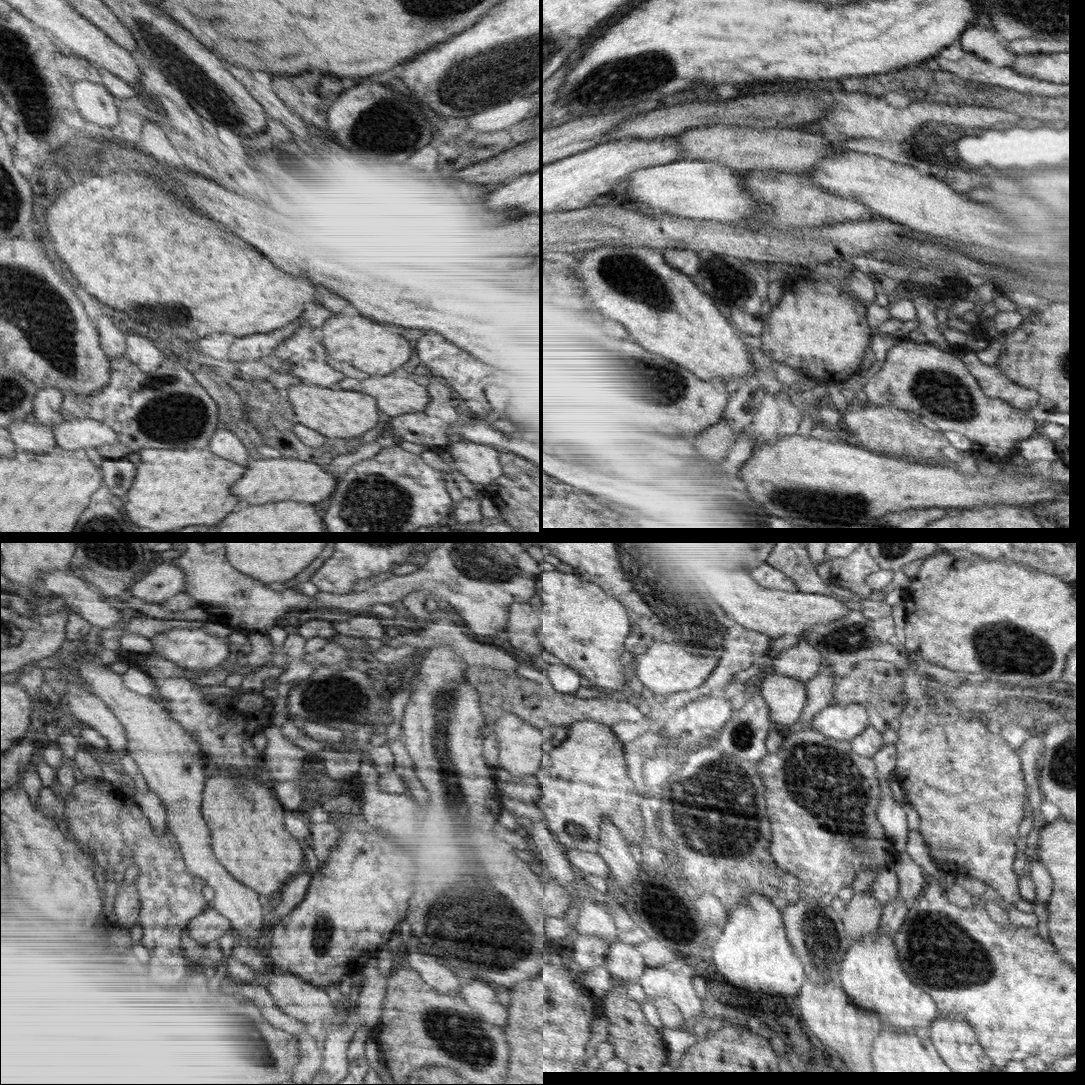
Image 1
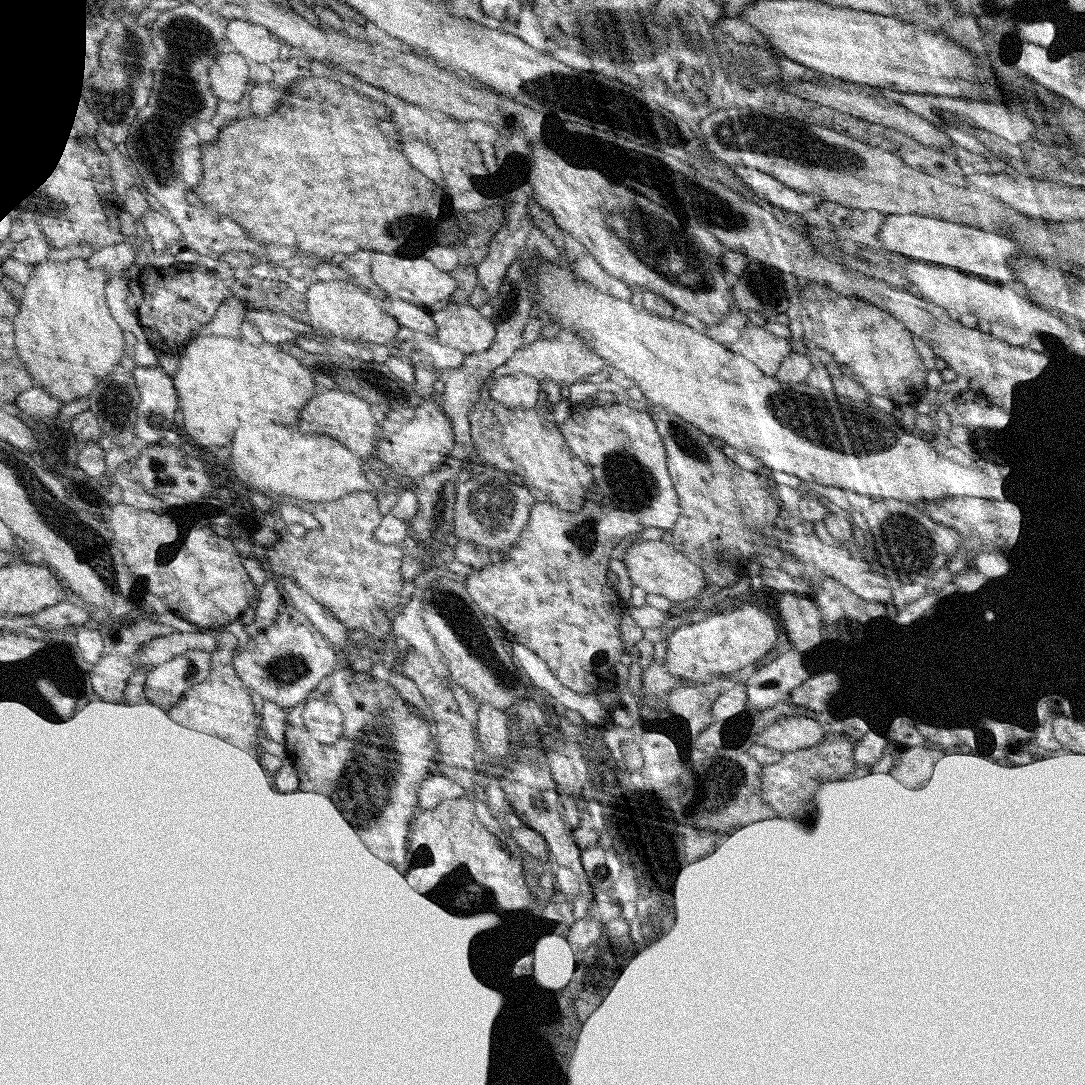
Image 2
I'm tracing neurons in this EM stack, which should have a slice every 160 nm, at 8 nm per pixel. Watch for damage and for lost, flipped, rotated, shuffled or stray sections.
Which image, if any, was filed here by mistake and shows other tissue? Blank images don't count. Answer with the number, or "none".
none

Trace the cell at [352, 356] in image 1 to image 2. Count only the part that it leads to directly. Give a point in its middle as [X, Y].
[413, 279]

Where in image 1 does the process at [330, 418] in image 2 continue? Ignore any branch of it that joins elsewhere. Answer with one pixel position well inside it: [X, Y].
[269, 482]

